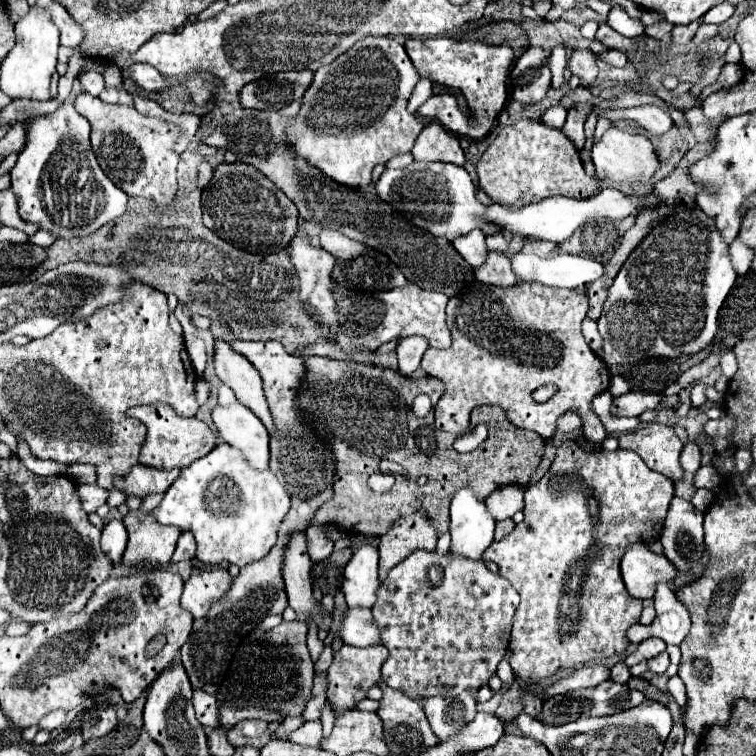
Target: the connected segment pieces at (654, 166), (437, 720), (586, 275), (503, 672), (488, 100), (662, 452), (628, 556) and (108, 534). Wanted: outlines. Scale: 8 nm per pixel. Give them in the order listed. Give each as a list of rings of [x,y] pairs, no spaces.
[[[611,127],[605,131],[605,135],[601,137],[599,143],[593,145],[593,163],[597,169],[597,177],[601,181],[613,181],[617,185],[649,185],[655,171],[659,169],[659,157],[657,157],[657,149],[651,143],[649,137],[645,135],[637,135],[637,133],[629,133],[629,131],[621,131],[617,127]]]
[[[463,691],[457,697],[427,697],[425,715],[439,741],[447,741],[451,735],[459,733],[463,725],[471,723],[475,717],[475,693]]]
[[[517,253],[511,257],[511,263],[521,281],[553,287],[577,289],[603,275],[603,263],[577,255],[557,255],[551,259],[541,259],[537,255]]]
[[[507,657],[499,663],[499,667],[497,667],[497,675],[499,675],[499,679],[501,679],[505,685],[511,685],[511,683],[515,681],[515,677],[513,677],[513,671],[511,671],[511,665],[509,665]]]
[[[435,37],[433,41],[407,41],[405,49],[407,53],[411,51],[411,61],[421,77],[437,81],[447,90],[445,96],[429,98],[418,113],[439,121],[455,135],[463,135],[475,141],[483,139],[507,103],[507,77],[513,63],[513,51],[505,45],[467,41],[457,43],[447,37]]]
[[[647,423],[635,431],[621,433],[619,447],[635,451],[653,471],[663,473],[671,481],[679,481],[683,477],[679,453],[684,444],[669,425]]]
[[[639,543],[629,547],[623,555],[621,575],[633,597],[651,599],[657,583],[667,583],[675,577],[675,567],[665,555],[657,555],[647,545]]]
[[[109,521],[103,527],[103,535],[101,535],[101,549],[103,549],[103,553],[113,563],[119,563],[121,557],[123,557],[125,547],[127,547],[127,529],[125,529],[123,521]]]

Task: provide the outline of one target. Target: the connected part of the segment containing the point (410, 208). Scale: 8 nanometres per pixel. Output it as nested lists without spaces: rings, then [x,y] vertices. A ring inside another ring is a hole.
[[[413,161],[405,169],[387,169],[377,185],[377,195],[393,205],[395,211],[403,213],[415,227],[453,241],[455,237],[467,235],[473,229],[481,229],[485,235],[501,233],[497,225],[491,225],[483,217],[485,205],[475,197],[475,183],[469,173],[453,163],[417,163]]]

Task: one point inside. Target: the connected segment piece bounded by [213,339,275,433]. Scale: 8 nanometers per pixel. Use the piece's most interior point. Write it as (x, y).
(233, 369)

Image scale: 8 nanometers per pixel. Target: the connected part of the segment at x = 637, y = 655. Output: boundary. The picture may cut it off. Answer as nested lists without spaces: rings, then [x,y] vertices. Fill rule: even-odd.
[[[651,637],[651,639],[645,639],[643,643],[639,643],[637,651],[631,653],[631,655],[627,655],[623,661],[625,661],[627,665],[635,665],[635,663],[641,663],[641,661],[645,661],[645,659],[651,659],[651,657],[663,653],[665,647],[667,647],[667,645],[665,645],[663,639]]]

